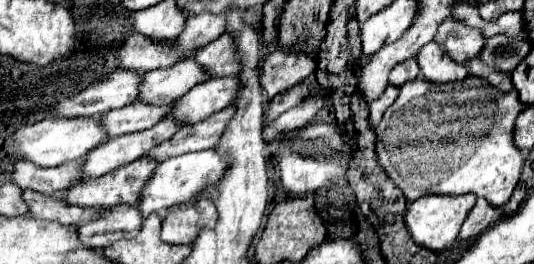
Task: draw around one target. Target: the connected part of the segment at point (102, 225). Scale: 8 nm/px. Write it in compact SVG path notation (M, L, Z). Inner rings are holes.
M118 206L106 212L100 220L94 220L86 226L78 228L78 238L88 248L104 248L122 238L134 238L144 218L140 218L140 210L136 206Z

